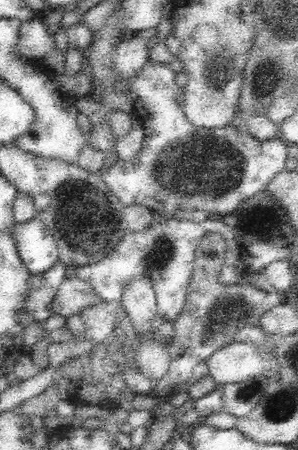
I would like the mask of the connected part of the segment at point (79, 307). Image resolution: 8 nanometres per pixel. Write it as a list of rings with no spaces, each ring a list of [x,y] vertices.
[[[73,275],[60,283],[51,306],[54,314],[69,318],[79,316],[83,309],[102,302],[102,297],[87,281]]]

